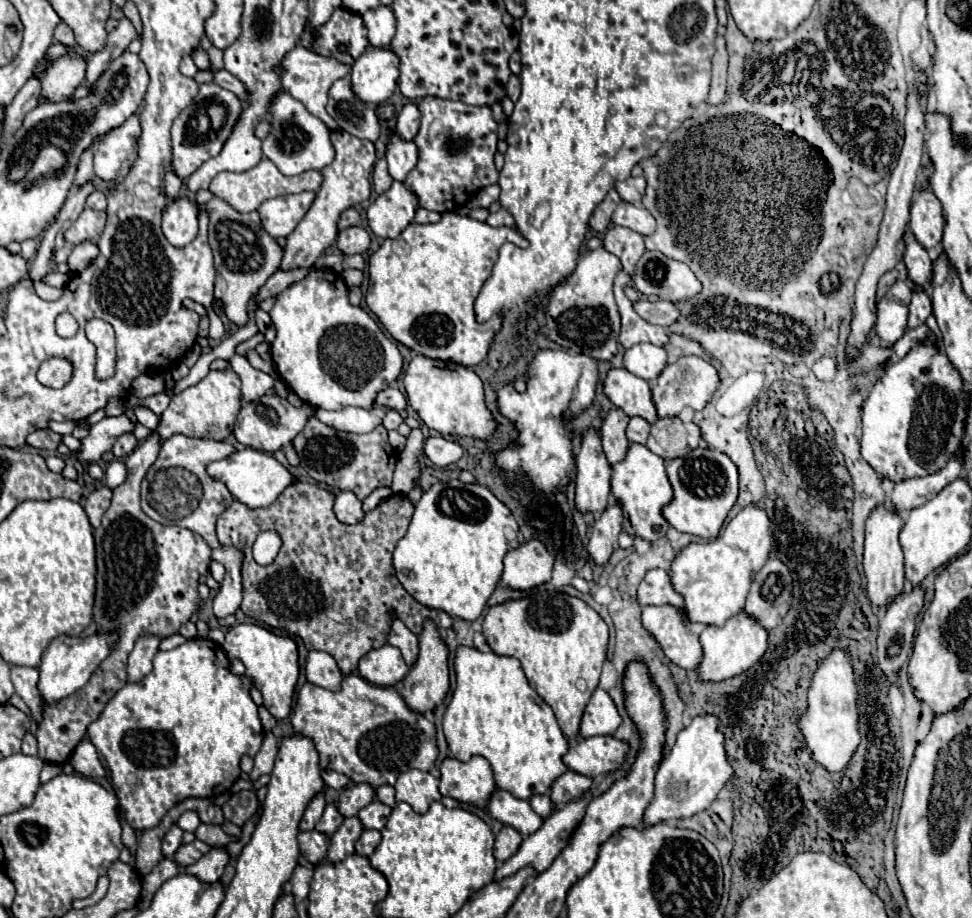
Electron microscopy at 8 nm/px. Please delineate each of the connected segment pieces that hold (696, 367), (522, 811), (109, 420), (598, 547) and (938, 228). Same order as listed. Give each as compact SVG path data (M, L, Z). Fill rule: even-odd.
M696 355L680 357L676 363L666 365L666 369L658 375L656 385L652 387L652 399L656 403L658 417L676 417L682 407L690 407L694 411L704 409L710 403L712 395L716 393L718 385L720 385L720 377L712 363Z
M496 789L492 793L490 803L488 803L488 811L494 819L498 819L504 825L514 827L524 837L538 831L540 823L542 823L542 817L534 813L534 809L530 807L528 801L516 799L508 791L502 791L502 789Z
M126 413L118 417L104 417L102 421L90 427L90 435L82 439L80 451L76 451L70 461L76 461L76 459L86 463L98 461L102 453L112 451L112 445L116 443L116 439L128 431L134 431L134 421Z
M614 499L602 513L596 515L592 537L588 541L588 551L598 565L604 565L610 559L620 531L622 531L622 507Z
M930 189L918 191L910 205L910 231L926 233L926 249L934 247L942 239L942 203Z

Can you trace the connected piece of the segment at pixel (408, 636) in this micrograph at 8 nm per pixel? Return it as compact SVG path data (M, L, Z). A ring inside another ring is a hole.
M398 619L394 621L388 643L402 651L402 657L410 667L414 665L414 661L418 657L418 637L402 621L398 621Z

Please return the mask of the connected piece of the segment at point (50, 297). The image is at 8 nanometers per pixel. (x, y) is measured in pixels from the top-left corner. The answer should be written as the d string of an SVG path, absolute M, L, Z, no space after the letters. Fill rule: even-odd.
M36 281L36 283L34 283L34 289L36 289L38 297L42 297L42 299L46 299L46 301L56 301L56 299L60 299L60 295L62 295L62 289L44 285L42 281Z

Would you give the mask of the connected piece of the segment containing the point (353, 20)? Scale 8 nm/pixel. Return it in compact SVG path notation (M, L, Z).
M338 7L318 29L308 23L304 35L298 39L298 45L304 45L318 55L332 57L338 63L352 65L368 47L366 31L368 29L358 13Z

